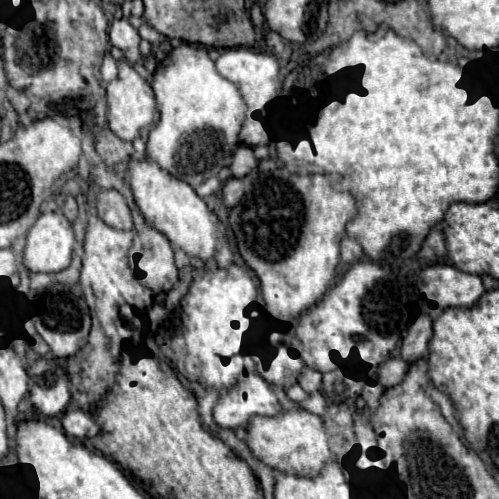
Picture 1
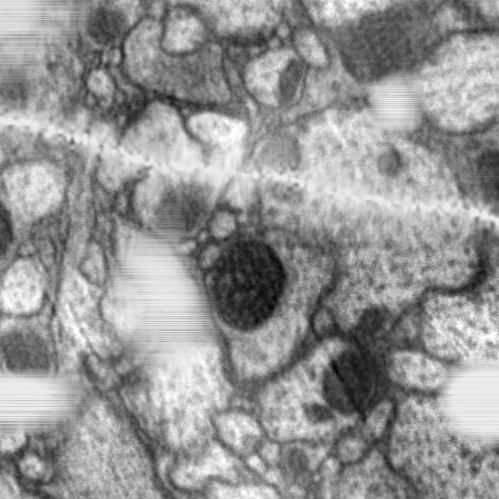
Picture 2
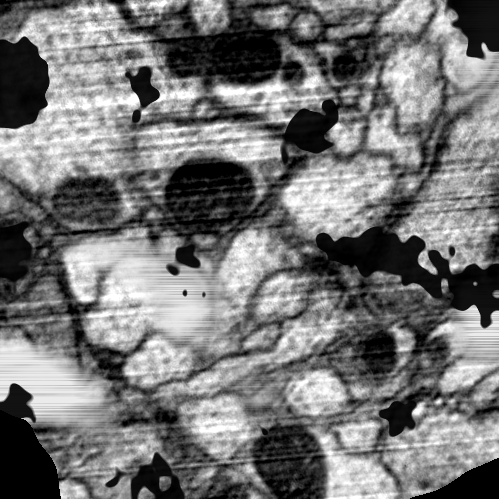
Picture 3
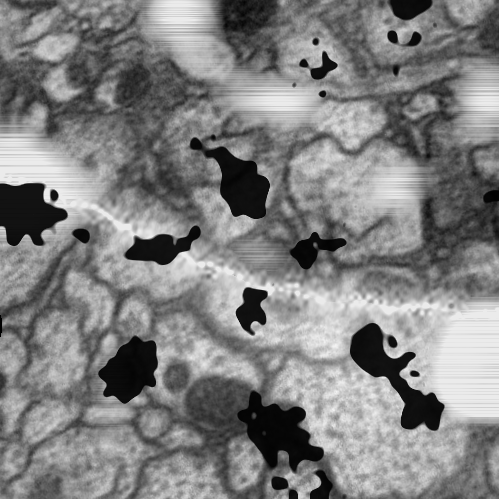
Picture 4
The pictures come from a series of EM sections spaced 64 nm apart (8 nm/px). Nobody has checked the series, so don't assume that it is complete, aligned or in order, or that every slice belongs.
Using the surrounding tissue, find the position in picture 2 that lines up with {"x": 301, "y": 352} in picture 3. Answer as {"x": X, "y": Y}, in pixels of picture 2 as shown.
{"x": 64, "y": 292}

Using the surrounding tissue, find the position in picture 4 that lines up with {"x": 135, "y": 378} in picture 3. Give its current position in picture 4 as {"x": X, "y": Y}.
{"x": 377, "y": 110}

